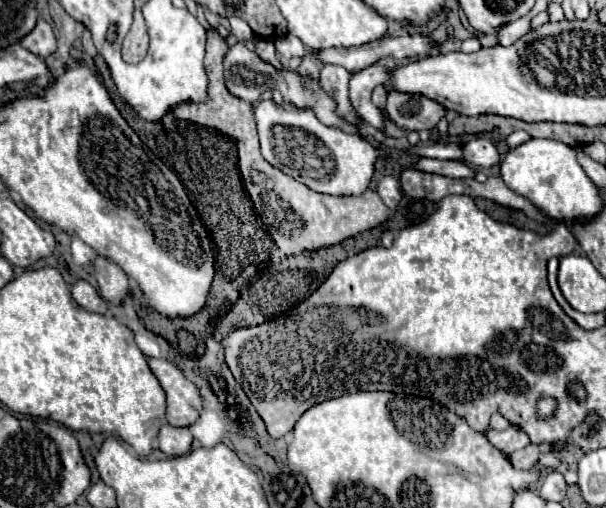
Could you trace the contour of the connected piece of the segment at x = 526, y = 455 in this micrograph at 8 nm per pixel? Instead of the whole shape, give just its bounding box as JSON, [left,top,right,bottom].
[511,444,539,470]

